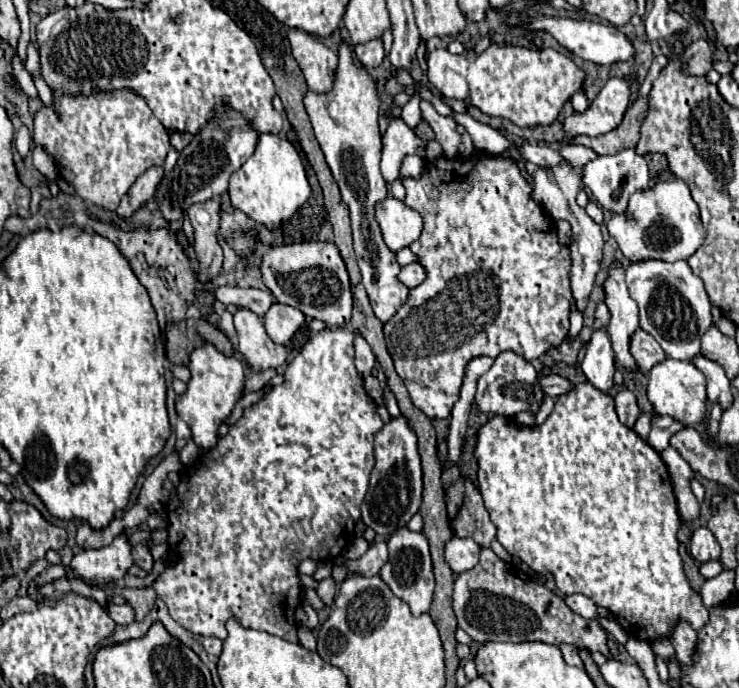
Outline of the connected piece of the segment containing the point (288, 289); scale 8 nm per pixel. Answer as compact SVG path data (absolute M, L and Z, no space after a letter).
M334 243L282 245L266 253L260 261L264 285L276 301L300 309L304 315L324 321L328 327L340 327L350 321L352 293L344 261Z

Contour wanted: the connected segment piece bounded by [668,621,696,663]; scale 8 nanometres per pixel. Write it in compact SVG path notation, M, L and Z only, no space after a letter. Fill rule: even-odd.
M680 621L672 629L668 639L670 639L672 647L676 649L676 659L680 663L688 663L688 647L692 647L692 639L696 639L696 631L686 621Z

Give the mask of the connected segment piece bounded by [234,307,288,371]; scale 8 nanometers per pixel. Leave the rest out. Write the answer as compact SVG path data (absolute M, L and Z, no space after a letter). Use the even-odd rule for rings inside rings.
M240 307L234 313L234 325L238 335L238 351L254 371L280 367L286 363L288 351L268 337L262 319L254 311Z

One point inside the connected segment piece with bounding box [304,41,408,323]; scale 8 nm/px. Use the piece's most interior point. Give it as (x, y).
(345, 120)

